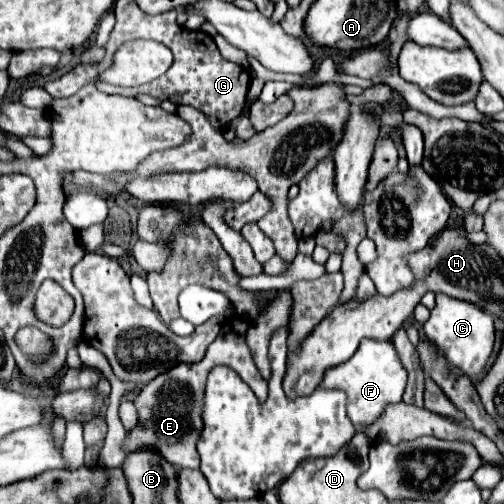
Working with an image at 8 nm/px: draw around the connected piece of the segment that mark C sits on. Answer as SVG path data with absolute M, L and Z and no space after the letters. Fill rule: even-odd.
M436 294L436 308L432 310L428 322L424 324L424 334L446 356L446 360L462 368L472 378L472 382L480 378L494 348L492 316L482 312L474 304L468 304L464 300L456 300L444 294Z

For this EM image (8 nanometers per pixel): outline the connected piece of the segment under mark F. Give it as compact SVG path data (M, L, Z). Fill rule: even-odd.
M362 340L356 354L348 362L326 370L324 378L320 382L320 388L332 388L332 390L346 392L346 396L348 396L346 412L348 412L350 422L356 428L376 420L390 402L394 402L394 404L400 402L402 394L404 394L404 386L406 386L406 370L402 368L398 354L390 340L386 340L386 342Z

